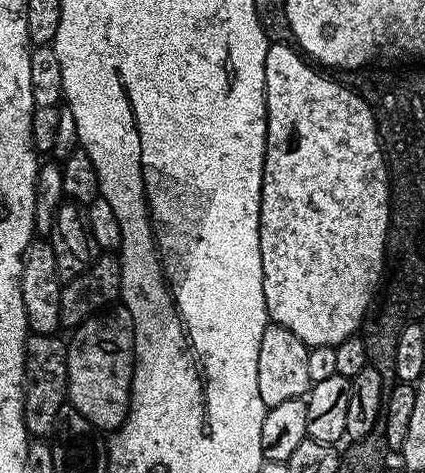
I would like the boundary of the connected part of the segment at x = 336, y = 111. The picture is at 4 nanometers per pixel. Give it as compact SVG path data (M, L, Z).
M270 42L265 66L265 108L267 109L267 145L263 165L261 186L261 212L259 213L259 249L263 261L263 297L265 308L272 322L291 329L299 341L311 347L337 347L343 341L354 338L361 330L361 322L374 299L376 289L383 279L385 244L389 238L389 216L391 214L391 188L389 168L385 166L385 154L381 152L381 139L377 136L377 122L373 109L357 94L352 86L344 87L316 71L288 42Z

